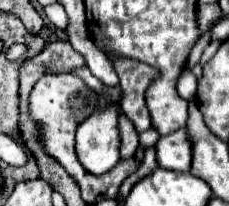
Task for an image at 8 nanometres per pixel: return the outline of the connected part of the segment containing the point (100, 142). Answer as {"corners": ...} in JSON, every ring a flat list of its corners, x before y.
{"corners":[[108,107,104,111,92,113,76,131,76,155,80,159,80,165,92,175,110,171,120,159,116,119,118,107]]}

